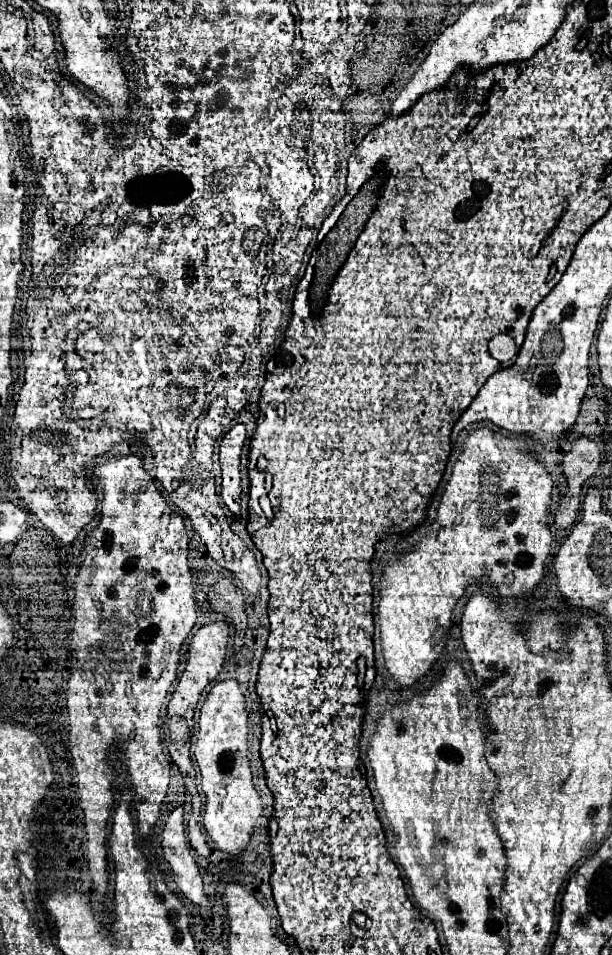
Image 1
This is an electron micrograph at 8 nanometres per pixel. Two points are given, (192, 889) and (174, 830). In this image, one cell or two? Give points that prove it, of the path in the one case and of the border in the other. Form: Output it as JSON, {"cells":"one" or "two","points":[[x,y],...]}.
{"cells":"one","points":[[187,860]]}

